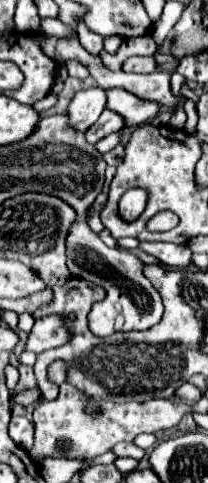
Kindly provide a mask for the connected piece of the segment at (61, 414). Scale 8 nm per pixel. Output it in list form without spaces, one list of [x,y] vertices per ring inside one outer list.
[[[61,384],[59,396],[53,402],[41,400],[33,412],[35,422],[35,444],[29,454],[41,462],[45,458],[95,458],[109,452],[117,442],[131,442],[137,434],[149,432],[155,434],[159,430],[167,430],[179,424],[183,414],[191,412],[191,406],[177,400],[147,400],[147,402],[129,402],[129,404],[115,404],[105,402],[101,416],[93,418],[83,412],[83,398],[77,388],[71,384]]]

